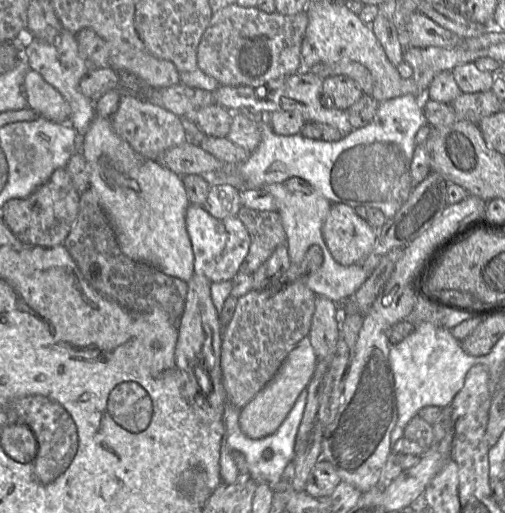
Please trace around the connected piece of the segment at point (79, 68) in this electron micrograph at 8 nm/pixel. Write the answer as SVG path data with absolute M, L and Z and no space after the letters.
M66 29L55 37L53 43L40 41L29 35L26 36L26 62L29 69L35 70L60 92L71 108L69 124L76 131L76 151L80 151L83 138L95 117L94 102L88 99L80 90L81 78L90 70L95 69L92 64L81 58L78 50L76 35Z

